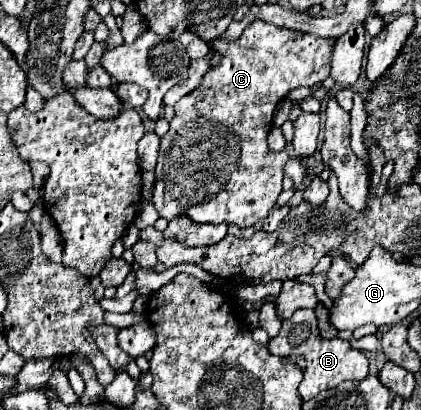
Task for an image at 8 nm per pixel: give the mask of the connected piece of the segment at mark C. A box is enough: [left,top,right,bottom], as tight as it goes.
[152,20,332,228]

